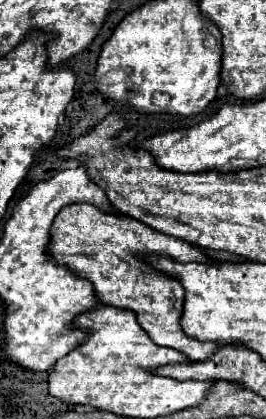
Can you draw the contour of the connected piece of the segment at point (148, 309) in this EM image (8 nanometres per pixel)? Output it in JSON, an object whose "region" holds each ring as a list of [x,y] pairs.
{"region":[[[90,203],[66,205],[54,219],[52,239],[48,243],[48,255],[54,259],[56,265],[66,265],[80,279],[88,279],[102,305],[132,311],[140,327],[156,345],[176,349],[184,353],[190,361],[202,361],[210,357],[220,345],[198,343],[196,339],[184,335],[184,331],[180,329],[180,305],[184,303],[182,287],[176,279],[152,269],[144,261],[144,255],[150,253],[166,255],[180,263],[208,261],[208,257],[198,247],[182,239],[168,237],[132,217],[104,211]]]}

